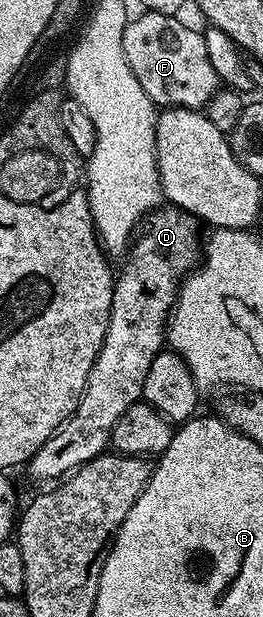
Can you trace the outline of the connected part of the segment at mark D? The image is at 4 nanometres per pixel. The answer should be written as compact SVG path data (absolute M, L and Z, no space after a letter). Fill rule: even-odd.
M172 205L158 207L137 224L124 256L125 268L119 271L113 284L113 304L107 333L103 337L95 365L87 377L83 397L71 418L29 458L27 470L31 478L57 481L91 461L96 455L106 454L113 438L113 426L119 421L119 417L123 417L123 413L127 413L127 409L131 409L131 405L142 398L143 381L147 381L151 361L155 361L157 354L166 346L167 324L173 313L173 304L177 302L178 290L185 276L203 258L203 235L201 239L197 227L199 228L198 220Z

